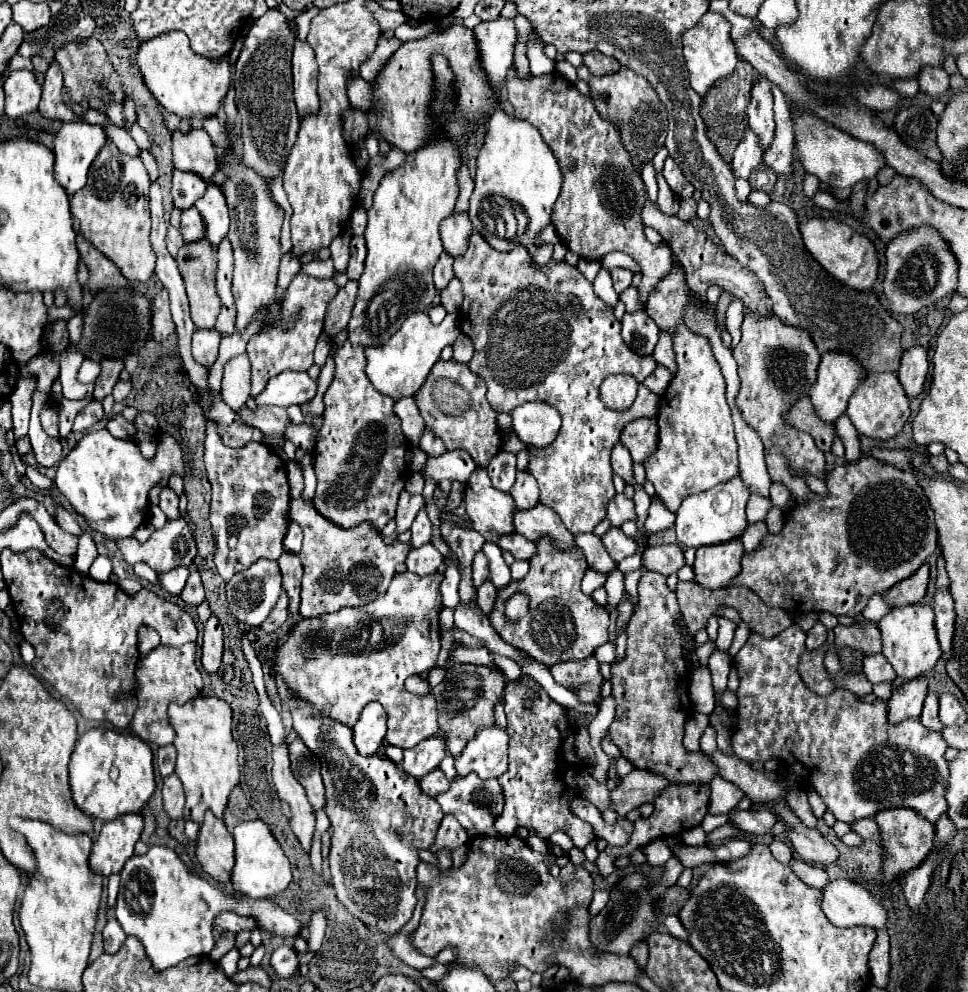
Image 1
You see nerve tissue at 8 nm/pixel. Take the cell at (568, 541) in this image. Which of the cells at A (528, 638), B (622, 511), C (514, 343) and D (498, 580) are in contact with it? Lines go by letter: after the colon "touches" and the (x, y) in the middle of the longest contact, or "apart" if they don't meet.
A: touches (555, 548)
B: apart
C: touches (559, 516)
D: apart

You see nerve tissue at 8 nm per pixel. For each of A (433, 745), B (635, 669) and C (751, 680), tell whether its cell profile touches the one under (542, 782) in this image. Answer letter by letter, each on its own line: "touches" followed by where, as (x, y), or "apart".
A: apart
B: apart
C: apart

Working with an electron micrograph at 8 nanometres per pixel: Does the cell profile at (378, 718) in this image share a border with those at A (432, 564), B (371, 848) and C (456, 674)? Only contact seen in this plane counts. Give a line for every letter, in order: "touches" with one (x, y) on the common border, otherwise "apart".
A: apart
B: touches (356, 748)
C: apart

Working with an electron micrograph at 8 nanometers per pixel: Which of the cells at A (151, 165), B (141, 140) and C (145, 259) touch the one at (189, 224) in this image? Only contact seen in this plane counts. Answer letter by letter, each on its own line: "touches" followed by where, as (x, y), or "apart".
A: apart
B: apart
C: apart

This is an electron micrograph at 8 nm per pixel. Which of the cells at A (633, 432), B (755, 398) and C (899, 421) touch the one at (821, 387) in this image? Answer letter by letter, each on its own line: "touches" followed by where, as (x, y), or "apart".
A: apart
B: touches (816, 375)
C: touches (853, 391)

